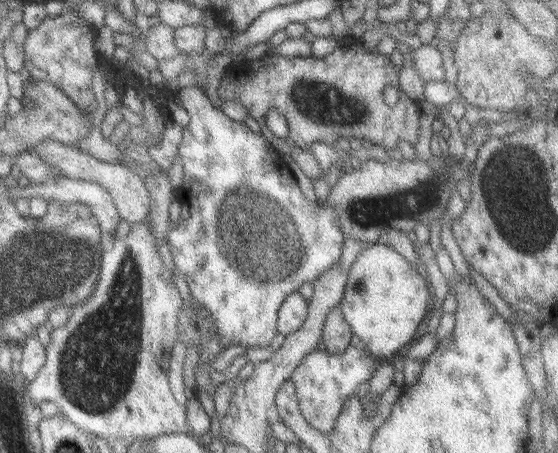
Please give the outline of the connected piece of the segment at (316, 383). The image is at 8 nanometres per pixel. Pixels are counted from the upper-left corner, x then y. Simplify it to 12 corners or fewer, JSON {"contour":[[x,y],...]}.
{"contour":[[315,350],[289,376],[298,411],[328,433],[376,371],[366,351]]}

